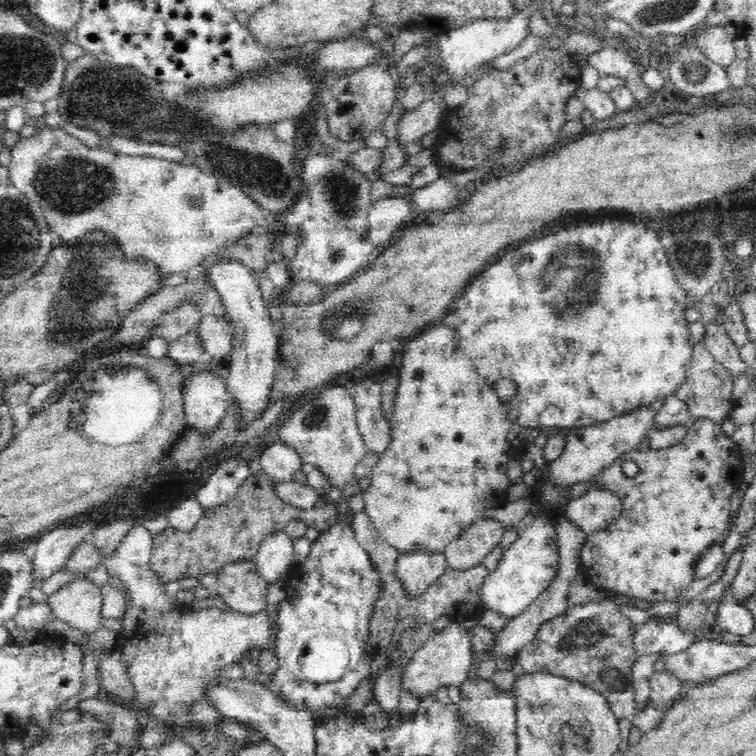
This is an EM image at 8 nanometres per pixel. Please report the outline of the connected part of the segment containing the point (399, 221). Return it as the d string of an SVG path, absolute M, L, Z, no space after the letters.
M388 197L374 201L368 212L369 239L374 247L387 248L392 244L406 220L412 216L411 203L404 197Z

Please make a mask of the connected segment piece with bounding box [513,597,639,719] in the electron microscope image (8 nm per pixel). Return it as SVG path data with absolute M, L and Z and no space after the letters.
M612 598L568 607L561 615L551 618L542 624L536 637L525 645L516 655L514 662L523 667L524 673L546 672L560 677L566 677L590 686L598 694L604 695L612 704L612 710L619 718L632 719L636 715L635 689L632 678L632 668L639 661L636 651L636 627L630 618L620 613L618 605Z

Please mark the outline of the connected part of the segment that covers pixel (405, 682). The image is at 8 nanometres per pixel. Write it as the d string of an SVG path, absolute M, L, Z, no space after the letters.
M458 623L446 626L436 636L432 636L402 670L400 684L406 693L418 698L433 697L440 687L454 685L460 687L467 674L476 663L477 654L471 646L471 640Z

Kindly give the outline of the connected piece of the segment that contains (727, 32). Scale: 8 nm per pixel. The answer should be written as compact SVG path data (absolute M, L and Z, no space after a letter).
M702 26L693 36L697 39L697 47L712 62L725 69L736 59L735 32L731 28Z

